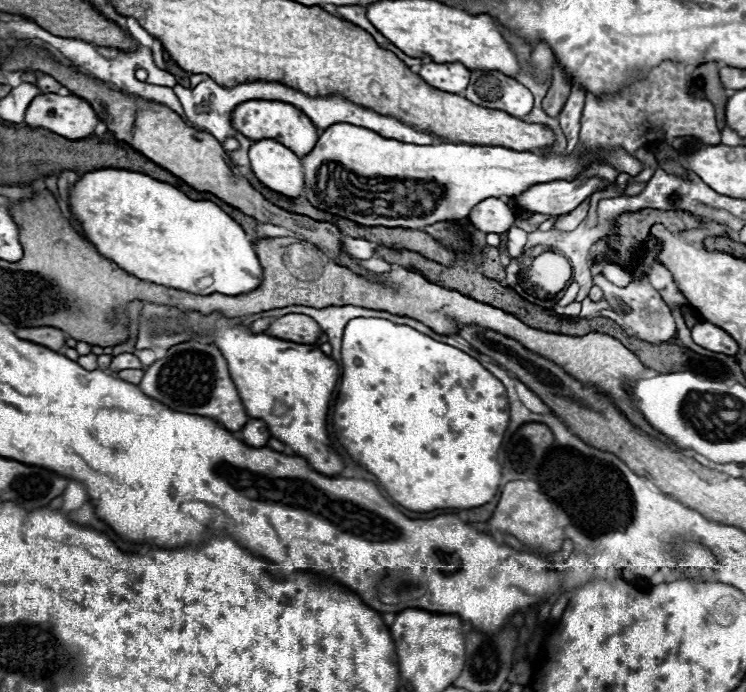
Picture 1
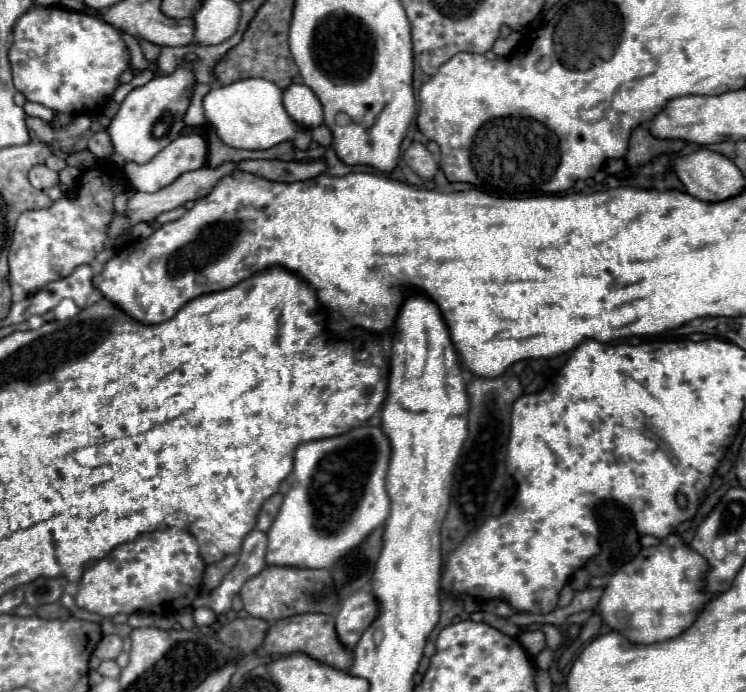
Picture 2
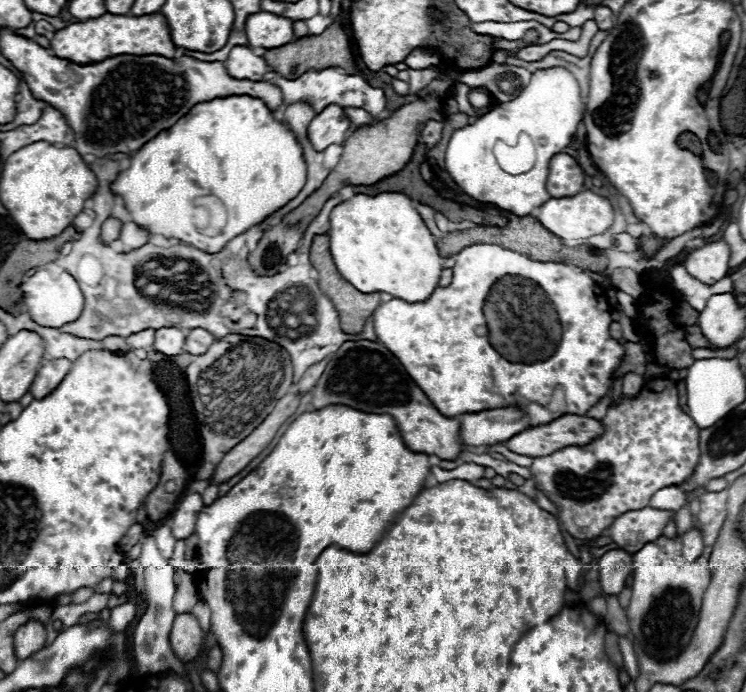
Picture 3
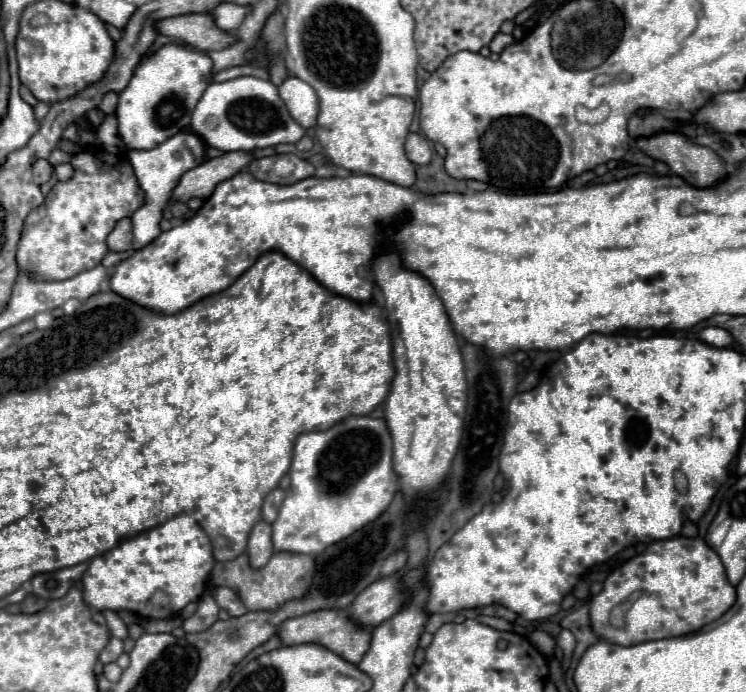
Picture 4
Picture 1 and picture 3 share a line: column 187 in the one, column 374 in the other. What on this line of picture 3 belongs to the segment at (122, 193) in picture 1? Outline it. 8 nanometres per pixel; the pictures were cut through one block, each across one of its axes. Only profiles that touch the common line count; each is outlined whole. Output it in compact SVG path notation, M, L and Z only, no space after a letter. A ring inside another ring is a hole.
M354 194L330 212L328 234L336 270L346 282L364 294L388 292L406 302L420 302L426 300L438 284L442 258L434 236L406 194Z

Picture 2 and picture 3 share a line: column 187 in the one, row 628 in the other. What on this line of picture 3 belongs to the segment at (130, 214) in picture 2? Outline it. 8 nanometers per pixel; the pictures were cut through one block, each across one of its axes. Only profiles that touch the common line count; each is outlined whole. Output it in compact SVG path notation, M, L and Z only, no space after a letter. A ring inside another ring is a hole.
M178 614L170 632L170 644L176 656L184 662L190 662L198 656L204 644L204 630L200 628L194 614Z

